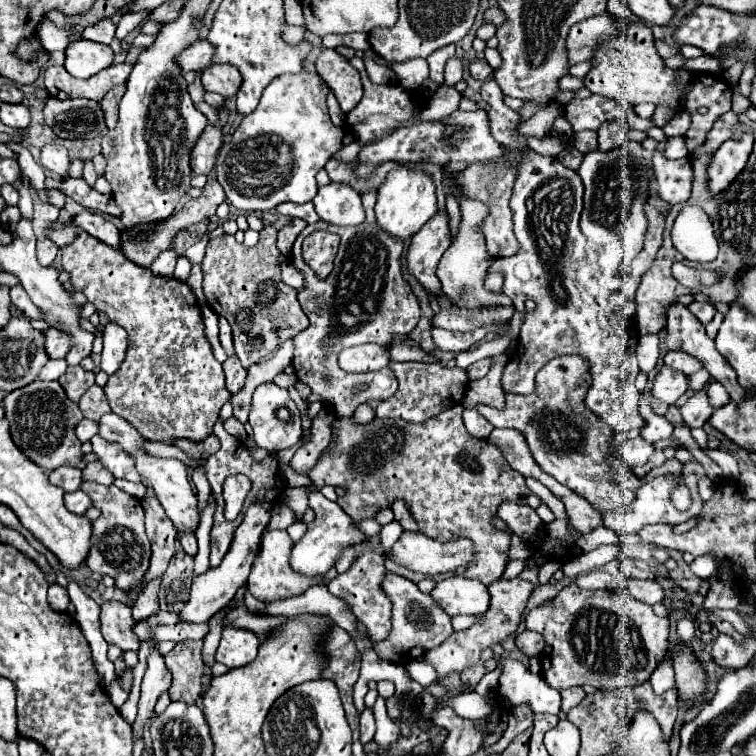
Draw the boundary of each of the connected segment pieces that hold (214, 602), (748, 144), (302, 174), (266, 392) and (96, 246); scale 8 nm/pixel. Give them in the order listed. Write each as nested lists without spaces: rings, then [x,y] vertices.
[[[254,503],[254,505],[248,507],[248,511],[244,515],[244,521],[236,529],[234,541],[232,541],[226,557],[222,559],[222,563],[214,569],[208,569],[206,573],[194,577],[190,599],[188,599],[188,603],[184,605],[184,609],[180,613],[180,617],[184,621],[188,621],[188,623],[206,623],[214,613],[218,613],[222,607],[226,607],[232,601],[236,591],[248,581],[256,551],[260,547],[260,537],[262,537],[264,529],[268,527],[270,517],[272,517],[272,505],[270,503]]]
[[[742,133],[740,137],[730,137],[722,143],[708,169],[710,193],[722,191],[726,189],[726,185],[730,185],[730,181],[734,181],[752,153],[752,143],[752,133]]]
[[[316,71],[284,73],[274,77],[274,81],[264,89],[260,107],[246,115],[240,127],[232,133],[232,143],[220,147],[216,159],[216,179],[226,193],[226,201],[238,211],[270,211],[280,203],[308,203],[318,191],[316,173],[344,147],[344,129],[332,125],[328,117],[326,97],[330,87],[320,79]]]
[[[262,383],[256,387],[252,397],[252,411],[250,411],[250,425],[254,429],[254,439],[258,447],[268,449],[272,453],[278,453],[286,447],[292,447],[298,443],[302,429],[300,429],[300,409],[290,399],[288,391],[274,385],[274,383]]]
[[[80,229],[78,239],[62,249],[62,265],[64,271],[70,273],[74,289],[84,293],[98,311],[106,311],[112,323],[118,323],[128,331],[126,359],[120,369],[110,375],[104,387],[112,411],[130,421],[146,441],[160,441],[166,445],[172,445],[174,439],[188,439],[194,443],[204,441],[212,433],[222,405],[230,401],[232,395],[224,385],[222,365],[212,355],[210,343],[204,337],[202,313],[192,289],[174,277],[150,273],[150,269],[132,263],[118,249],[108,247]]]

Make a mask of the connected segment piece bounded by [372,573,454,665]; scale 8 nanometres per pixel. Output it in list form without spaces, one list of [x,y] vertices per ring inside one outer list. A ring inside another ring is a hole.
[[[388,573],[384,583],[382,583],[382,589],[386,591],[386,595],[390,597],[390,601],[394,605],[390,635],[386,637],[386,641],[372,643],[374,651],[382,659],[394,661],[398,665],[406,665],[410,661],[420,659],[426,651],[438,647],[444,639],[448,639],[454,633],[452,623],[450,623],[450,615],[430,595],[422,593],[416,587],[416,583],[412,583],[412,581],[408,581],[408,579],[400,577],[400,575]],[[418,617],[422,617],[422,619],[418,619]]]

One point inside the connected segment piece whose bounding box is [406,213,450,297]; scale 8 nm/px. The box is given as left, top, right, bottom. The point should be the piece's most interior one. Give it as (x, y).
(427, 246)

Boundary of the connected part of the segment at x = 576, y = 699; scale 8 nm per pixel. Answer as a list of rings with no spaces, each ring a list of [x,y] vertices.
[[[570,687],[562,691],[562,711],[568,713],[572,707],[576,707],[586,697],[582,687]]]

